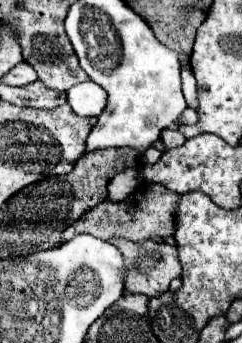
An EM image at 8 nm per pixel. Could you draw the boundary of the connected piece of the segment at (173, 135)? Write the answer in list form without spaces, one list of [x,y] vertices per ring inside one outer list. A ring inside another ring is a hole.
[[[170,126],[170,128],[166,128],[166,130],[162,132],[162,142],[164,142],[164,146],[166,146],[168,150],[174,148],[174,146],[180,146],[184,140],[186,140],[186,138],[176,130],[176,126]]]

